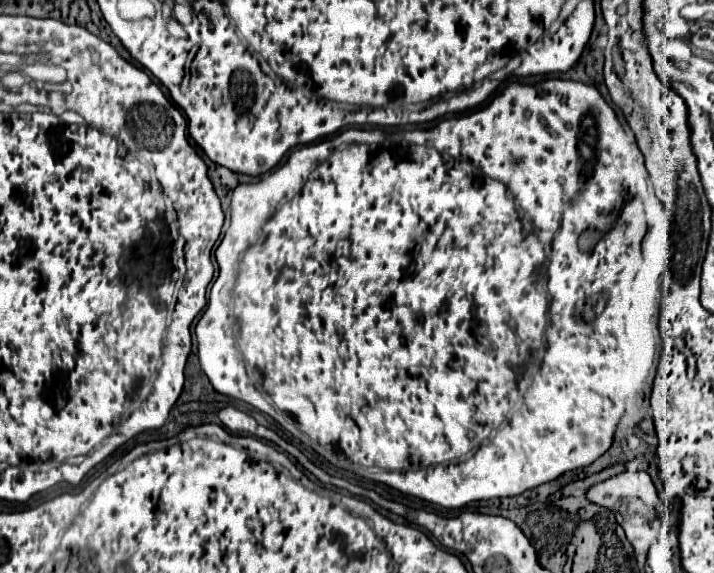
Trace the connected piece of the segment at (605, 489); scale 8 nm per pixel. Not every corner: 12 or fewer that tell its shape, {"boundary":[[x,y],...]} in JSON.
{"boundary":[[625,470],[595,484],[591,502],[611,510],[637,496],[657,508],[663,502],[647,472]]}

